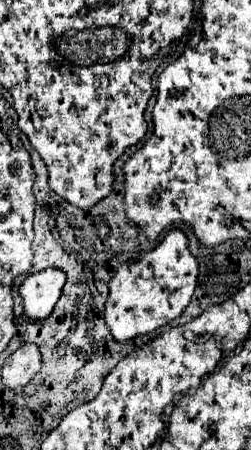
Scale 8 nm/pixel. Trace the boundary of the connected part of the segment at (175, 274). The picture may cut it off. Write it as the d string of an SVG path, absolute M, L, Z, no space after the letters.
M170 230L160 246L134 264L124 264L110 282L110 294L104 306L104 320L116 342L128 342L138 334L150 334L156 328L178 318L190 304L196 288L198 262L188 252L188 240L182 230Z

